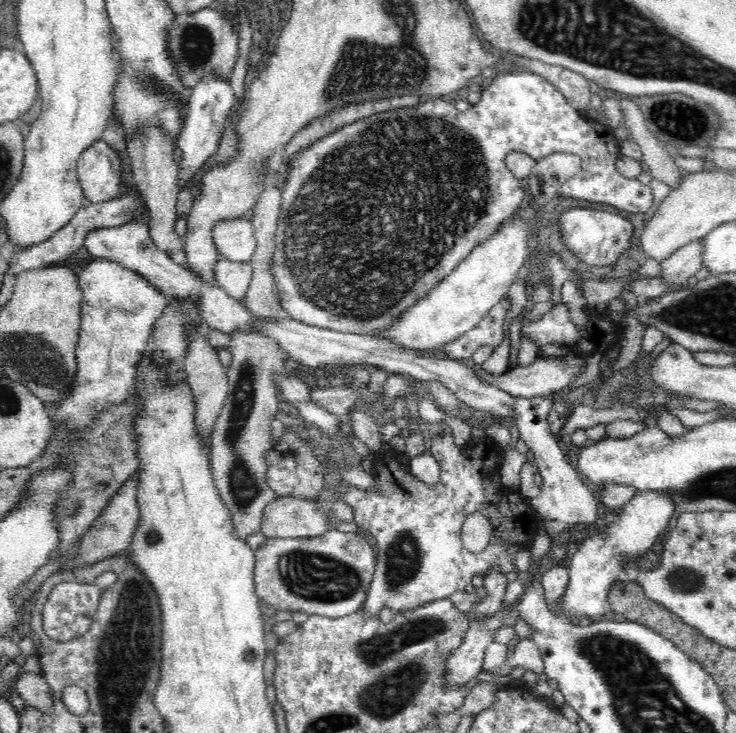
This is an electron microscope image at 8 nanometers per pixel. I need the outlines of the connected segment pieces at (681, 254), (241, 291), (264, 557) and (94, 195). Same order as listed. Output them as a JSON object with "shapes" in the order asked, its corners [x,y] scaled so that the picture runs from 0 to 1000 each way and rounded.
{"shapes":[[[[950,325],[921,338],[910,352],[897,357],[901,375],[897,378],[909,387],[908,397],[923,396],[933,390],[933,382],[954,366],[957,326]]],[[[300,353],[291,363],[293,386],[302,392],[315,407],[329,409],[336,400],[344,363],[341,356],[318,357],[310,353]]],[[[448,723],[424,734],[361,734],[361,742],[345,753],[345,759],[348,810],[361,820],[361,825],[448,843],[462,843],[489,832],[499,817],[512,771],[508,748],[490,730],[461,723]]],[[[137,188],[114,205],[105,222],[105,239],[118,278],[173,265],[178,251],[170,251],[164,243],[166,225],[160,209]]]]}

